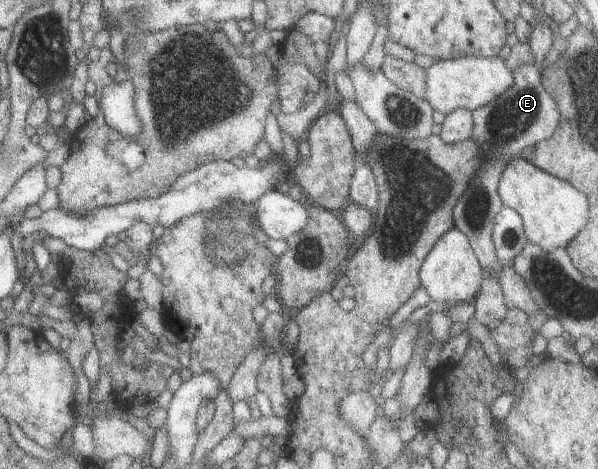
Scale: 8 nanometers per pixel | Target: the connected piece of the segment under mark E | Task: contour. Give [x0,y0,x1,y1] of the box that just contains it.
[451,64,559,279]

